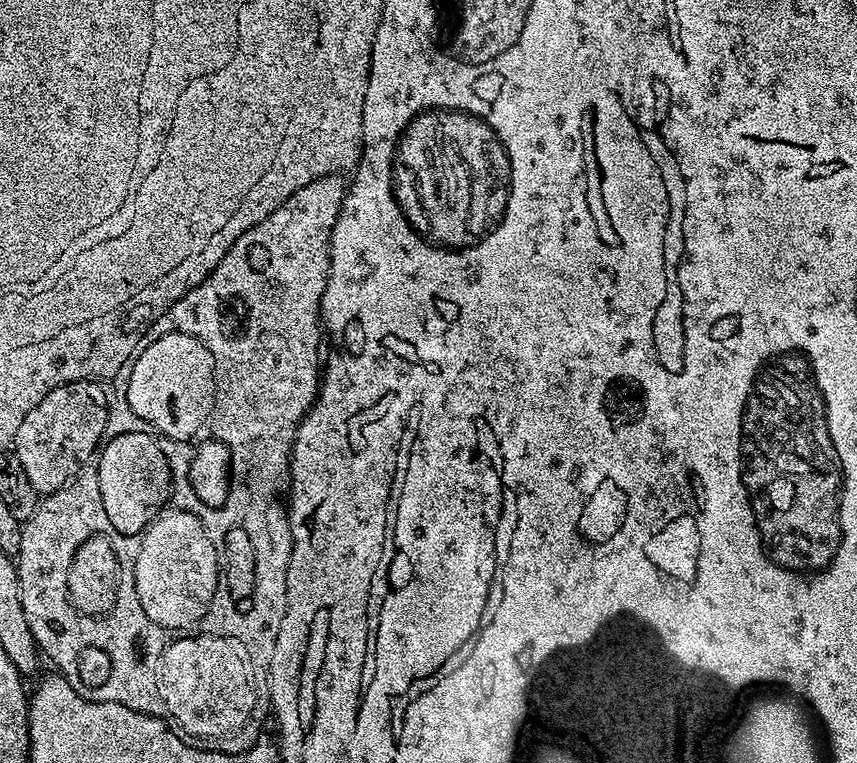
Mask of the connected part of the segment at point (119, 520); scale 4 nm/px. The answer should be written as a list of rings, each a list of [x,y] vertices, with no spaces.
[[[126,433],[116,436],[114,440],[101,447],[96,460],[107,525],[110,530],[112,528],[122,536],[137,537],[149,525],[152,515],[158,510],[156,508],[164,502],[166,504],[171,495],[172,483],[168,459],[165,457],[163,445],[153,438],[155,437],[151,433]]]

